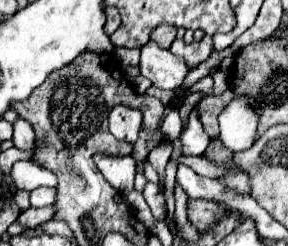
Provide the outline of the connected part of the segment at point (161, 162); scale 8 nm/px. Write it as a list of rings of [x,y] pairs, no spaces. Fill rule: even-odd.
[[[163,140],[161,144],[151,146],[149,156],[147,156],[149,164],[157,170],[159,178],[161,178],[161,186],[163,186],[163,180],[165,180],[165,166],[167,166],[167,162],[171,158],[171,152],[173,152],[173,144],[169,140]]]

